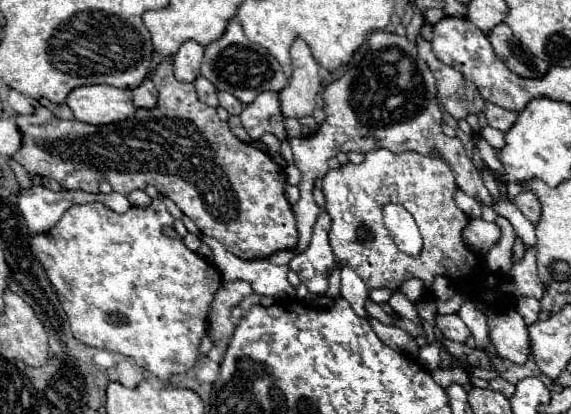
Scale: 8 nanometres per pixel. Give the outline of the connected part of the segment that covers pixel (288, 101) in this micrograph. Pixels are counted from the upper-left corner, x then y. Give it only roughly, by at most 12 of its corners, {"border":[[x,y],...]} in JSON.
{"border":[[307,43],[291,47],[293,75],[279,91],[283,117],[313,115],[319,63]]}

